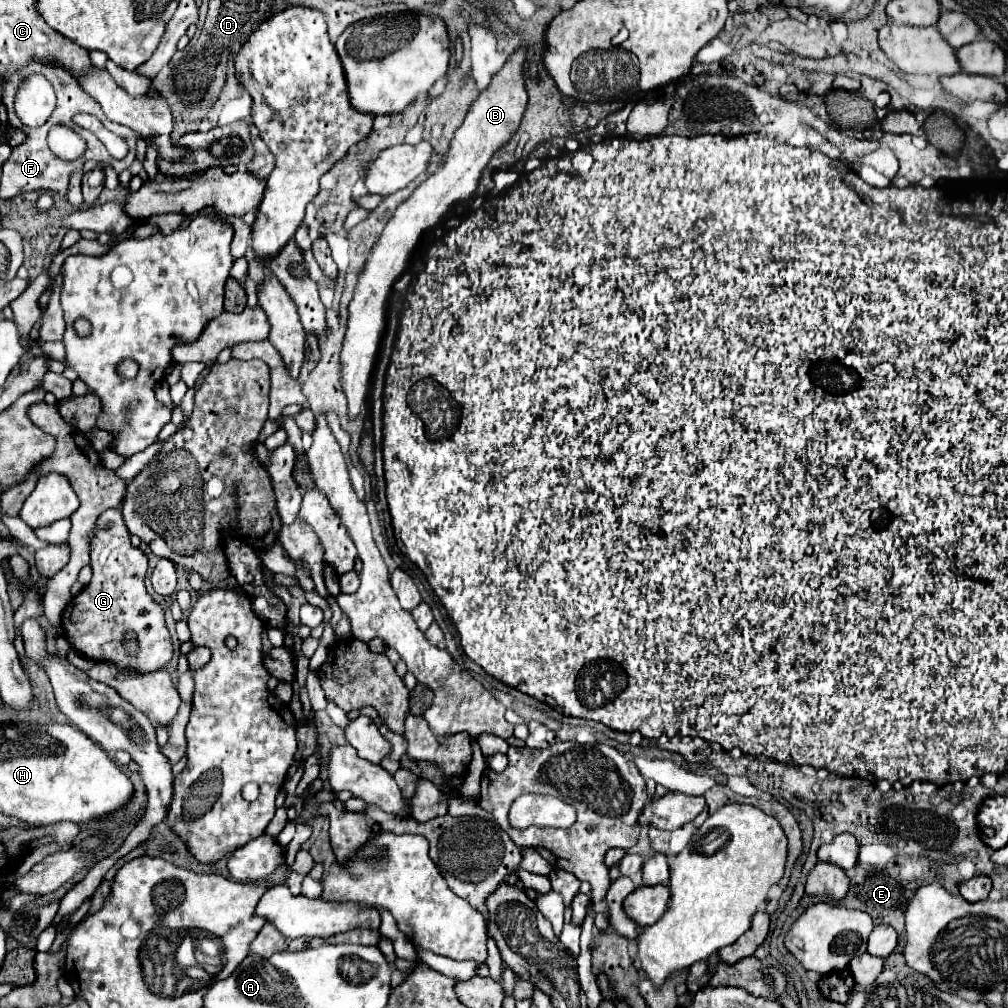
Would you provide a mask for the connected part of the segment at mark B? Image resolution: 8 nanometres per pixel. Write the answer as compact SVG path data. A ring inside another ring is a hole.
M519 48L507 56L505 66L493 76L489 86L479 94L479 98L471 104L465 122L455 132L455 138L451 140L447 160L441 170L437 170L433 176L429 176L393 214L393 218L387 222L383 234L375 242L365 270L357 282L355 296L349 304L349 322L347 322L347 334L343 342L341 362L343 362L343 388L349 400L349 416L357 416L365 406L365 396L369 390L371 370L375 366L375 356L379 348L379 340L385 328L385 312L387 312L387 300L393 290L393 284L397 278L407 270L407 262L417 250L417 246L423 242L423 236L437 228L447 216L449 210L453 210L459 202L471 198L479 186L481 172L493 158L493 154L503 148L511 136L519 130L523 112L527 108L529 96L525 90L525 56L527 50Z

